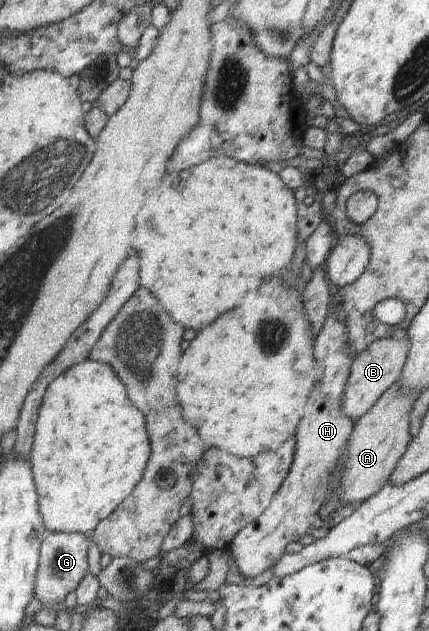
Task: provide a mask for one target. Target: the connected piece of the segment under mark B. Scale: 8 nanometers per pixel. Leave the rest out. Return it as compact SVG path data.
M382 337L372 342L369 348L360 352L353 361L350 368L350 375L342 394L342 402L340 402L340 410L348 416L348 418L357 422L366 415L374 404L390 389L392 384L395 384L401 376L402 368L408 357L408 337L394 338Z

